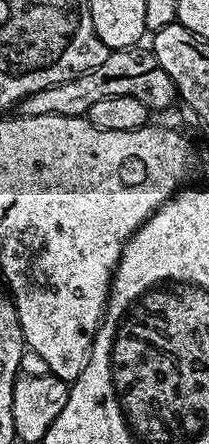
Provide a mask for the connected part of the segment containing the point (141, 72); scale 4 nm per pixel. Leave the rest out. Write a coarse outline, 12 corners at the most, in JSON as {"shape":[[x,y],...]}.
{"shape":[[143,48],[113,49],[94,71],[31,93],[22,117],[83,117],[130,95],[177,104],[176,85]]}

